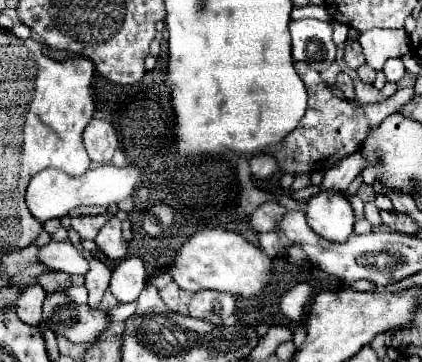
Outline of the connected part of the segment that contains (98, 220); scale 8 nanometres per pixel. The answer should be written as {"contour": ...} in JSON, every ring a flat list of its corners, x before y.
{"contour":[[103,213,103,215,79,215,71,219,71,227,81,235,81,239,95,239,99,227,103,227,113,215]]}

